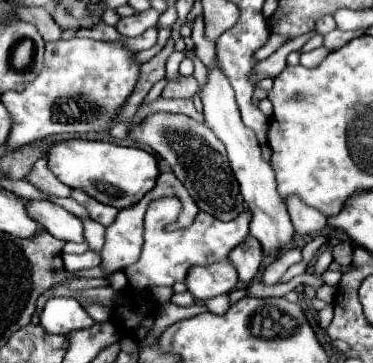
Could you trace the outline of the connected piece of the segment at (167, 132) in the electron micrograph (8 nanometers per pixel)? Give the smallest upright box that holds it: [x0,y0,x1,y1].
[135,114,243,220]

